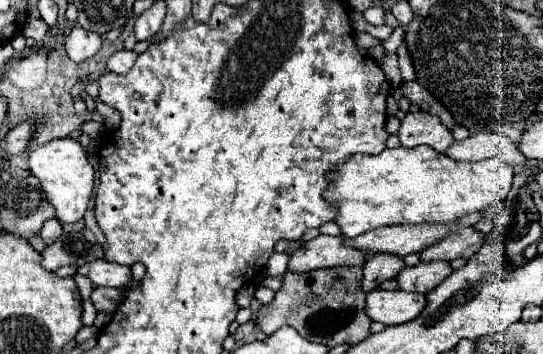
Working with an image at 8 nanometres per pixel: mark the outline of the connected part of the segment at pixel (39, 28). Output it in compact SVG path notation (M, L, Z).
M29 16L21 31L26 38L33 38L35 41L39 42L48 35L49 29L49 26L43 20Z

